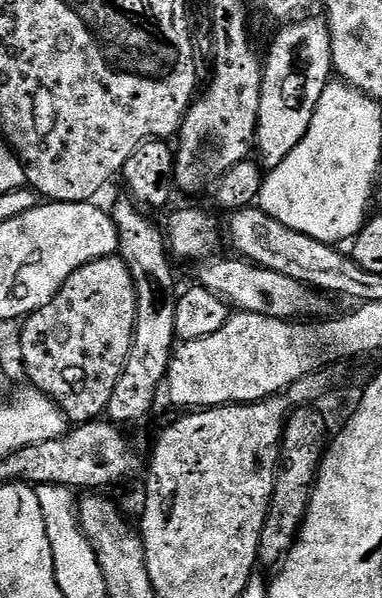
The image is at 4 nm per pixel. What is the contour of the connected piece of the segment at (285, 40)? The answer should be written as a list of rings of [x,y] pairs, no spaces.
[[[299,17],[280,26],[283,28],[272,43],[271,52],[265,55],[255,147],[257,155],[259,151],[263,158],[262,166],[267,169],[281,165],[281,161],[285,161],[285,157],[289,157],[289,153],[301,145],[301,137],[309,133],[313,113],[317,113],[321,93],[325,93],[327,84],[333,79],[331,29],[327,26],[326,18],[307,18],[311,17]]]

